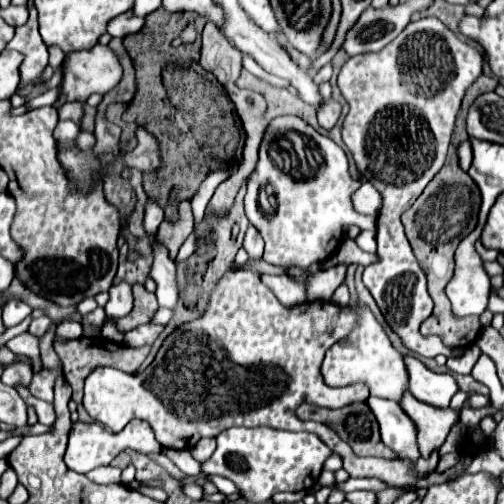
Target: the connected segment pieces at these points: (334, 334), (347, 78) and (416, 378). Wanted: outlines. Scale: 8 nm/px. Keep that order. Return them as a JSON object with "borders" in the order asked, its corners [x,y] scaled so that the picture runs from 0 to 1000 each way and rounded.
{"borders":[[[[452,538],[429,562],[409,617],[361,641],[345,661],[337,661],[325,681],[317,685],[310,712],[274,740],[246,740],[222,728],[194,728],[183,744],[171,748],[167,764],[167,808],[179,827],[222,859],[238,859],[254,835],[286,831],[298,839],[310,875],[321,887],[345,891],[373,891],[385,887],[401,867],[429,867],[452,847],[484,843],[484,847],[512,847],[512,843],[540,843],[548,851],[567,855],[607,855],[625,859],[647,883],[679,907],[679,931],[694,946],[746,946],[766,962],[821,962],[833,946],[857,938],[869,923],[869,891],[853,899],[849,911],[833,907],[829,915],[810,911],[754,911],[754,907],[706,907],[694,887],[671,867],[649,843],[631,837],[599,835],[587,827],[587,812],[599,800],[619,800],[631,808],[675,812],[683,804],[726,796],[730,768],[726,764],[690,764],[690,768],[651,768],[635,748],[635,716],[667,677],[683,673],[687,661],[698,653],[706,625],[698,605],[671,609],[651,597],[623,597],[599,601],[587,609],[563,609],[544,581],[516,558],[508,542],[496,538]]],[[[841,34],[833,42],[817,42],[782,81],[774,81],[758,101],[694,113],[671,149],[671,173],[694,208],[690,228],[679,240],[679,280],[694,296],[710,339],[754,379],[758,415],[750,427],[750,506],[754,522],[722,534],[722,565],[746,593],[766,641],[782,661],[794,665],[798,681],[841,708],[865,708],[881,700],[885,708],[905,708],[909,692],[881,688],[869,669],[841,669],[833,661],[833,641],[857,621],[857,593],[845,573],[845,546],[833,534],[817,490],[802,466],[802,450],[794,442],[794,427],[810,415],[825,391],[841,379],[841,371],[857,359],[869,335],[885,319],[885,300],[893,288],[893,268],[901,256],[905,224],[913,216],[913,200],[921,181],[956,149],[956,113],[948,97],[913,73],[905,73],[881,46],[865,34]]],[[[798,704],[810,732],[810,772],[813,780],[849,804],[889,808],[909,764],[893,740],[861,740],[841,720],[817,704]]]]}

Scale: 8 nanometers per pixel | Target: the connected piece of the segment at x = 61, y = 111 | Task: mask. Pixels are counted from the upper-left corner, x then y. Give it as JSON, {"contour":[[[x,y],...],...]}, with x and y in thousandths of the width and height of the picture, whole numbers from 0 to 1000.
{"contour":[[[131,202],[113,216],[115,232],[123,236],[143,236],[155,248],[161,248],[167,204],[163,202]]]}

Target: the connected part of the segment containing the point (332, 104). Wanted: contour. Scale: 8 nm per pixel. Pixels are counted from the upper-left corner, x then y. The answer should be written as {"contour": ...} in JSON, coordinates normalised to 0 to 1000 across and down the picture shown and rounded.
{"contour":[[[647,196],[643,204],[631,208],[631,244],[643,252],[643,256],[655,256],[663,252],[663,244],[671,240],[671,232],[677,230],[679,212],[663,196]]]}

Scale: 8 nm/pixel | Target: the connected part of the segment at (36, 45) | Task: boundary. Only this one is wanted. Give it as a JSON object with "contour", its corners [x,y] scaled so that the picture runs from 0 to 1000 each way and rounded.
{"contour":[[[60,14],[60,34],[56,34],[52,50],[32,58],[32,69],[16,85],[16,93],[36,97],[40,105],[52,109],[52,117],[44,125],[44,165],[40,169],[56,169],[60,161],[67,161],[95,129],[95,97],[75,65],[75,42],[71,42],[67,14]]]}

